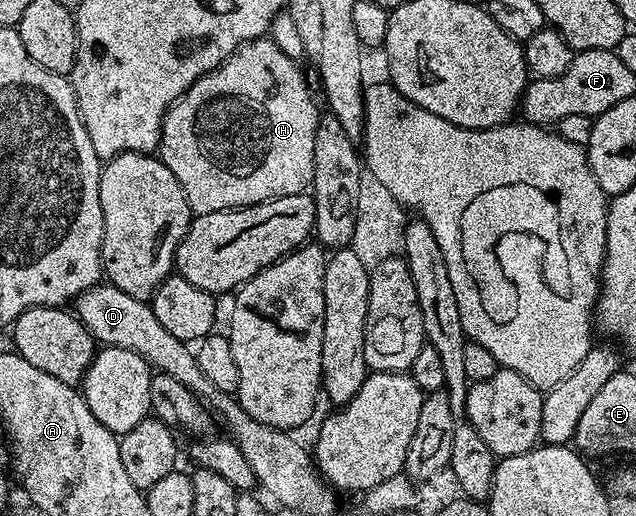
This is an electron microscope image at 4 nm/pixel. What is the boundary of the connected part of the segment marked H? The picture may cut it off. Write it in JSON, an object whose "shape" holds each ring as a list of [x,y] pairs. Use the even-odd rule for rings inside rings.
{"shape":[[[269,37],[254,39],[251,43],[245,43],[243,47],[237,47],[215,71],[210,71],[204,77],[200,77],[166,110],[157,154],[160,156],[162,163],[168,165],[168,169],[172,169],[172,177],[176,177],[176,181],[180,181],[180,185],[184,189],[184,197],[194,215],[227,211],[229,207],[251,207],[276,197],[301,195],[313,184],[314,138],[318,128],[320,108],[314,104],[314,99],[310,96],[310,87],[306,84],[306,79],[302,76],[302,71],[298,66],[299,64],[295,60],[289,59],[274,44],[273,39]]]}

